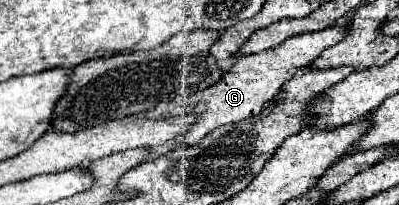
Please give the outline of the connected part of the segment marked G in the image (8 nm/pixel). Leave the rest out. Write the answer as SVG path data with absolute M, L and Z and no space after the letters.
M343 26L343 28L327 28L323 32L293 36L293 38L287 38L283 44L269 48L265 52L243 56L231 66L229 72L225 72L221 76L221 80L215 86L209 86L207 90L193 94L193 98L189 96L189 98L175 98L169 102L161 102L153 110L143 114L143 118L147 118L147 120L175 120L181 114L193 114L197 120L195 120L193 128L185 136L179 138L179 142L185 146L199 144L201 138L205 138L209 132L213 132L215 128L219 128L223 124L235 124L235 122L241 122L245 118L257 116L261 112L261 108L265 108L271 100L275 100L277 92L281 90L281 86L287 80L291 80L297 72L305 70L325 48L329 48L337 40L341 40L345 36L345 30L347 28Z

